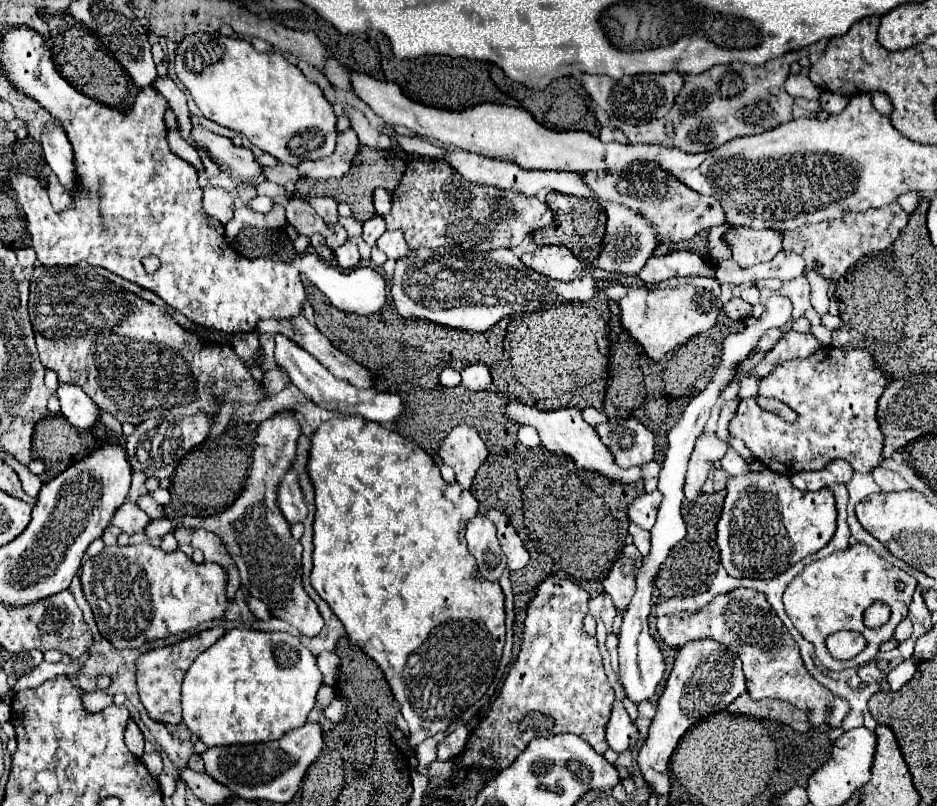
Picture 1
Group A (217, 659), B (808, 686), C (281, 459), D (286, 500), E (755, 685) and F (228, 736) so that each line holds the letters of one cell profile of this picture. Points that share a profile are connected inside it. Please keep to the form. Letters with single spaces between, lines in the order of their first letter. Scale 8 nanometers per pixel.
A F
B E
C
D

